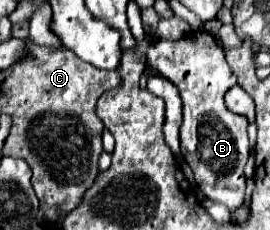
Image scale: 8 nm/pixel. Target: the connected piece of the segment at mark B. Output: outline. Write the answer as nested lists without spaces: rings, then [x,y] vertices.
[[[191,32],[189,36],[169,42],[153,40],[147,48],[147,64],[163,78],[179,88],[183,100],[183,124],[181,124],[181,156],[191,166],[195,182],[205,198],[223,204],[229,212],[243,206],[245,176],[243,168],[249,158],[247,118],[233,114],[225,108],[225,92],[237,84],[231,72],[223,48],[207,32]]]

